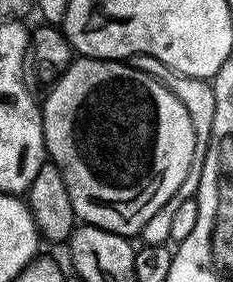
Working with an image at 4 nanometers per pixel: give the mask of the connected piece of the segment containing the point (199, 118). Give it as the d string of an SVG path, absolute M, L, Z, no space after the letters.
M148 55L135 56L133 66L138 71L143 71L149 77L158 79L159 82L165 84L173 93L173 97L177 97L177 101L181 101L181 105L185 105L185 113L189 113L189 121L193 121L193 137L195 140L193 141L193 158L189 160L189 173L185 173L184 179L181 180L181 186L177 188L177 193L173 193L173 197L169 197L169 201L165 201L165 205L161 205L161 209L157 209L157 213L153 213L153 217L149 217L149 221L145 221L141 232L143 243L148 243L149 245L166 244L169 240L169 228L173 222L174 215L177 214L177 208L184 201L194 199L199 191L201 169L205 161L207 143L213 133L213 113L217 113L217 97L215 96L214 86L208 80L177 73L169 65L165 65Z

